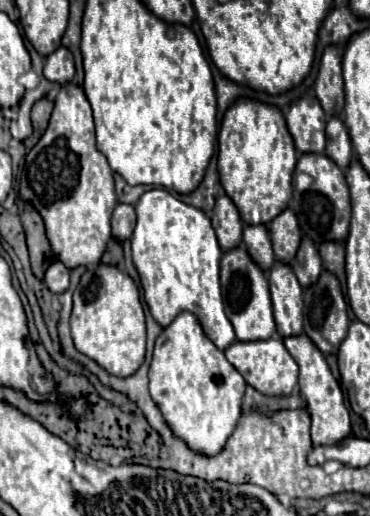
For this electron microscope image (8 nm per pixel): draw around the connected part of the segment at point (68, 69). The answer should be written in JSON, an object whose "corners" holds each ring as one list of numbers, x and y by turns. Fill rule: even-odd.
{"corners":[[58,48,46,58,44,64,44,78,56,84,66,84,74,80,74,60,68,48]]}

